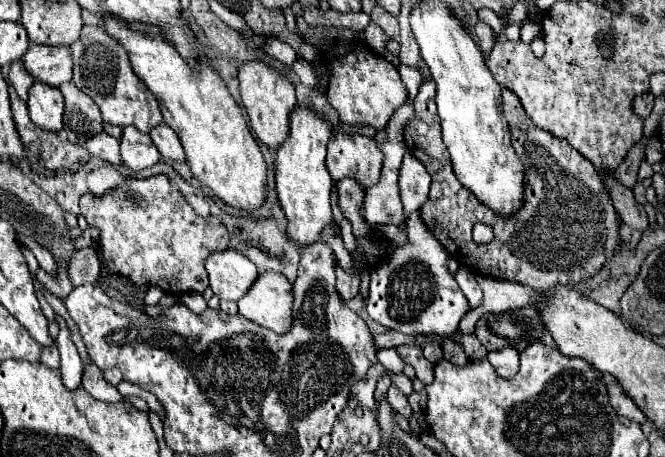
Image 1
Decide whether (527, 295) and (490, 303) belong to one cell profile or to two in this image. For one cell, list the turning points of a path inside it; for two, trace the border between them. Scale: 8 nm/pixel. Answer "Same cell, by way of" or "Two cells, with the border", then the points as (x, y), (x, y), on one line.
Same cell, by way of (508, 302)

